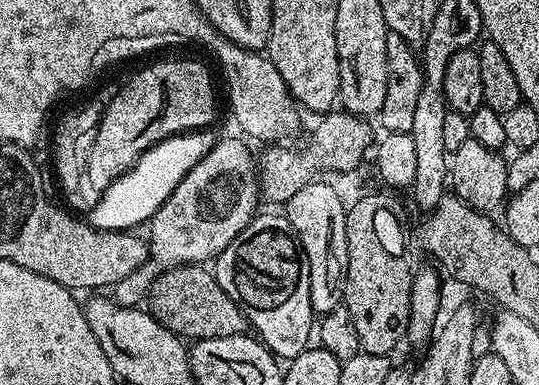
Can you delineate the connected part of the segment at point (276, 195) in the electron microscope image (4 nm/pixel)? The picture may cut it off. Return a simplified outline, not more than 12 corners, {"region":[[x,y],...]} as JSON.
{"region":[[330,111],[302,145],[259,157],[273,207],[324,169],[349,173],[370,152],[363,117]]}

